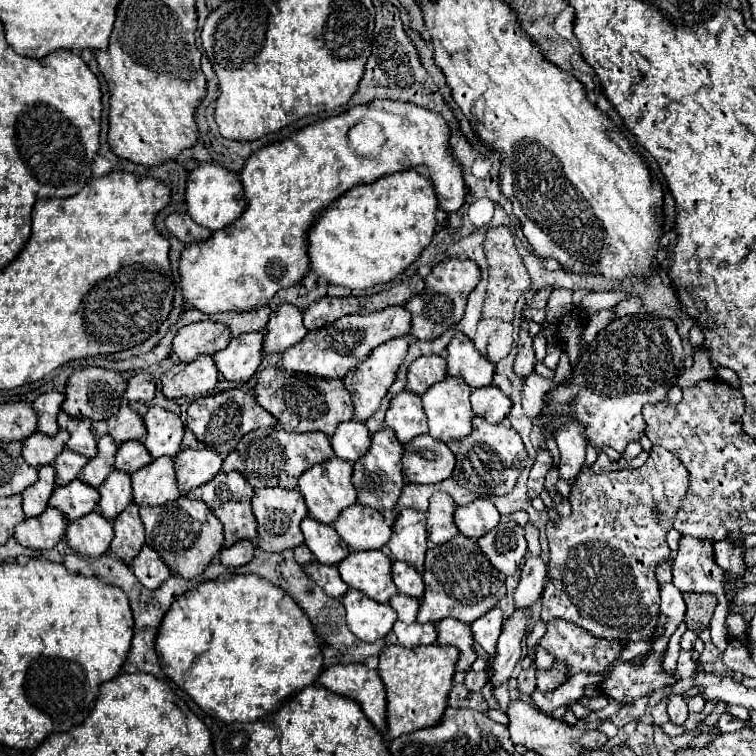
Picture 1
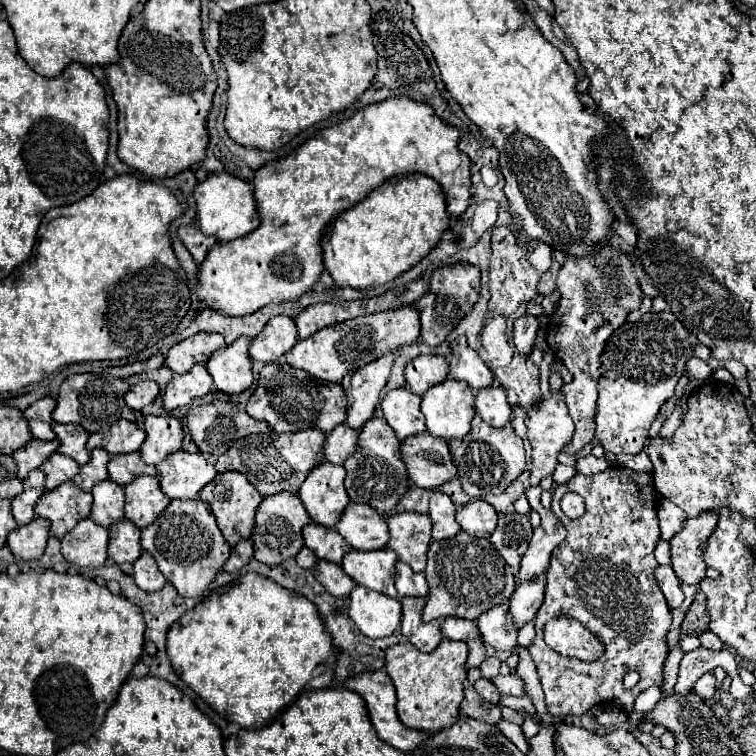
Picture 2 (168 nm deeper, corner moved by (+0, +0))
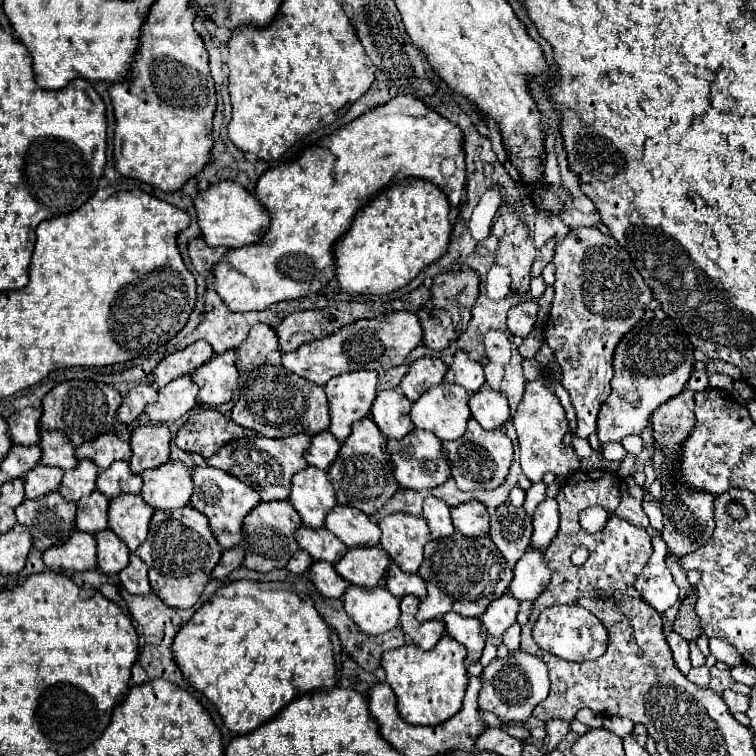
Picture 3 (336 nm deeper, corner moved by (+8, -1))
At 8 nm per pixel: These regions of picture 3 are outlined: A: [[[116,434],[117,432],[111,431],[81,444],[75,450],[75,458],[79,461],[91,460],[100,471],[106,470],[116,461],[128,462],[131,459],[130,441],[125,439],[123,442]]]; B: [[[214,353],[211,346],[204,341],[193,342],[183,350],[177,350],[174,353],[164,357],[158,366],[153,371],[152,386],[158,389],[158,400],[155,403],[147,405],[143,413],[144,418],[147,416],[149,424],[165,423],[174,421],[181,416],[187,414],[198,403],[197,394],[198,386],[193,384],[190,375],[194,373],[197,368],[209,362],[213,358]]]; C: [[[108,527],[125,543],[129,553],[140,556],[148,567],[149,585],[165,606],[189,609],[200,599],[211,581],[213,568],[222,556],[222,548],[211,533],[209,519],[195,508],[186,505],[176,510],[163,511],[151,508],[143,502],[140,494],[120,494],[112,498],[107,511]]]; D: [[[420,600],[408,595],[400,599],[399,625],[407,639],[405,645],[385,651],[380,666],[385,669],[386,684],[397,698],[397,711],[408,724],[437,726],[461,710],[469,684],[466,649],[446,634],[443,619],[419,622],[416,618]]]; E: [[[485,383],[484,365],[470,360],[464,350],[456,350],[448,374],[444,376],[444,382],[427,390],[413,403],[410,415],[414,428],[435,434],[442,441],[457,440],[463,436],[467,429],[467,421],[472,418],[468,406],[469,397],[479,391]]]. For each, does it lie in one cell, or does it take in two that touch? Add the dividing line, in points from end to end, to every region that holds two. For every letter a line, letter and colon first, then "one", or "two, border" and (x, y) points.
A: one
B: two, border (189, 375), (176, 377), (158, 389)
C: two, border (154, 511), (149, 520), (147, 535), (134, 552)
D: two, border (445, 634), (428, 650), (422, 649), (410, 641), (407, 642)
E: two, border (444, 381), (457, 383), (470, 394)

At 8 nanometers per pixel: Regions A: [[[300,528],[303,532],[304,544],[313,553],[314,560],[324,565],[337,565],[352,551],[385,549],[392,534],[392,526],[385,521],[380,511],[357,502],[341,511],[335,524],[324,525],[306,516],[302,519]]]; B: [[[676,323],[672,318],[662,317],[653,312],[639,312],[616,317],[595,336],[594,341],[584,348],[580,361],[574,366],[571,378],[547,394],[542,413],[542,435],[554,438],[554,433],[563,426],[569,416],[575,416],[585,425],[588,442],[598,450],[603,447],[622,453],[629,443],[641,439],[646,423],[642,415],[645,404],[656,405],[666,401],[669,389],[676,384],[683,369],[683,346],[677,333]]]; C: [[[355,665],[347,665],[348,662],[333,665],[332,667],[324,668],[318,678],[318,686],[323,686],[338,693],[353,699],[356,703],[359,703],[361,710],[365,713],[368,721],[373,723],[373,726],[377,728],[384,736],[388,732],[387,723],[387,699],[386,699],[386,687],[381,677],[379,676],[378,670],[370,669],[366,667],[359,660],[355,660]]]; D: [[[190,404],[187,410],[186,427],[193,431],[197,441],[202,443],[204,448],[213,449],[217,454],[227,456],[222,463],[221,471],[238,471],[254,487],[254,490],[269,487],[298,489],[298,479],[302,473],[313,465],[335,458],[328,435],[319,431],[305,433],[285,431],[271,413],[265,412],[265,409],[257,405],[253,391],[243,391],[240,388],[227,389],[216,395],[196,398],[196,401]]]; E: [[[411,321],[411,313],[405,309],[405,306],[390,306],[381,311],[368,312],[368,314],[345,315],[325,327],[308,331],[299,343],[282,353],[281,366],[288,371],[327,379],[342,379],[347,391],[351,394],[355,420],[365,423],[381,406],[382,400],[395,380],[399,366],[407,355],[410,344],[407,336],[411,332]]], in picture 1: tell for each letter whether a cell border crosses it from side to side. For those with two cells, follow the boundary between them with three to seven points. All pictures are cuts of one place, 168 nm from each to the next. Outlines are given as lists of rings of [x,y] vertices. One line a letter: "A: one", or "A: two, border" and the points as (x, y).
A: two, border (333, 524), (332, 527), (350, 551)
B: one
C: one
D: two, border (280, 426), (261, 426), (255, 428), (245, 434), (227, 455)
E: two, border (406, 336), (396, 336), (377, 346), (364, 360), (349, 370), (342, 380)

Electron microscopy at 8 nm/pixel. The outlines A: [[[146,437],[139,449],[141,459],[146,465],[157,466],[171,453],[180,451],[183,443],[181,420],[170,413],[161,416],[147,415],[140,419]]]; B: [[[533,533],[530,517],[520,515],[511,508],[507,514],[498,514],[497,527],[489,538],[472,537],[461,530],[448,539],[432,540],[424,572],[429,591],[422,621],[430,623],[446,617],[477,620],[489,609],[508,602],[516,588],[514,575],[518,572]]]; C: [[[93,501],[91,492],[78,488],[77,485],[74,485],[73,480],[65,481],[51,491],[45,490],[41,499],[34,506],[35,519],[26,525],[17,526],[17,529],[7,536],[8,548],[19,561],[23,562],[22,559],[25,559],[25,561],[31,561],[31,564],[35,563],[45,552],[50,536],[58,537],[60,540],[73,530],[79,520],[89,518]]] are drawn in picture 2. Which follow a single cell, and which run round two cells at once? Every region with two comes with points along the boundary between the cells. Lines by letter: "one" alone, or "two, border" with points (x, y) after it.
A: one
B: two, border (489, 538), (492, 547), (515, 573)
C: two, border (36, 516), (44, 517), (49, 521), (50, 535)

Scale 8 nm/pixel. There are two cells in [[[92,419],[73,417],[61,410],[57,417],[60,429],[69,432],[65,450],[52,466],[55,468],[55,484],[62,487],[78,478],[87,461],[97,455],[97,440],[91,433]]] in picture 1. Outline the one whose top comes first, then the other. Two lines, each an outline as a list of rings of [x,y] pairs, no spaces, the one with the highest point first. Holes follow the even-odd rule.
[[[61,410],[57,417],[57,424],[60,429],[69,432],[69,438],[66,442],[66,449],[70,452],[81,454],[87,457],[87,460],[97,455],[97,440],[91,433],[92,419],[88,417],[73,417]]]
[[[65,448],[52,463],[52,466],[55,468],[56,486],[62,487],[77,479],[78,473],[85,467],[87,461],[87,457],[83,457],[79,453],[70,452],[70,449]]]

